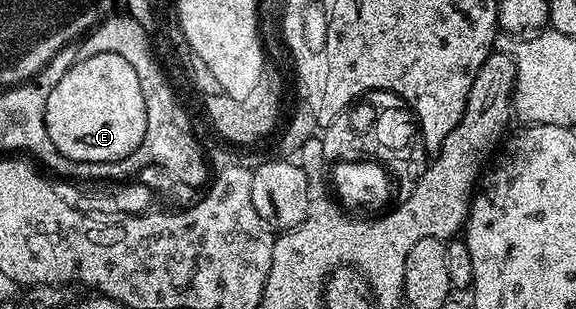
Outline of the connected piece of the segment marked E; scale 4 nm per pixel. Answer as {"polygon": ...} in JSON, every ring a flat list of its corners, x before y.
{"polygon":[[97,54,91,58,85,58,83,62,76,64,68,72,64,72,64,77,60,80,60,84,53,86,46,95,46,131,48,136,52,136,52,144,56,144,56,148,60,148,60,152,64,152,64,156,68,156,72,160,80,160,81,162,115,162,129,156,144,140,144,132,146,131,144,92,140,92,140,80,136,77,132,64,128,64,128,60,124,60,124,56]]}

